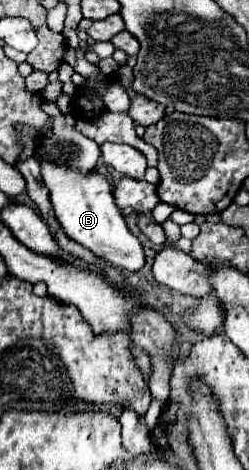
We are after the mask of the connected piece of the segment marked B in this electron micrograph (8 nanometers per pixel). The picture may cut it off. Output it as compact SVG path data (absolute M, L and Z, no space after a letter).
M39 159L39 163L41 163L43 181L51 193L53 211L55 211L57 221L63 227L63 231L73 241L87 247L91 253L109 261L111 265L131 271L131 273L139 271L145 265L143 247L141 247L139 239L127 229L123 215L113 201L111 187L105 181L105 177L99 175L97 171L81 175L75 169L63 169L61 165L53 165L45 159Z

